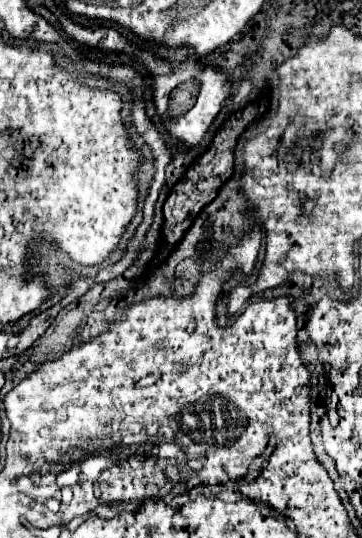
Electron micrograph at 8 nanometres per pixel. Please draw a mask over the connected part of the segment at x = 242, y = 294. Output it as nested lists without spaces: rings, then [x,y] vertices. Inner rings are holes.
[[[242,286],[242,288],[236,288],[232,294],[230,294],[230,302],[228,302],[228,310],[230,314],[236,314],[244,308],[244,304],[248,302],[248,286]]]

